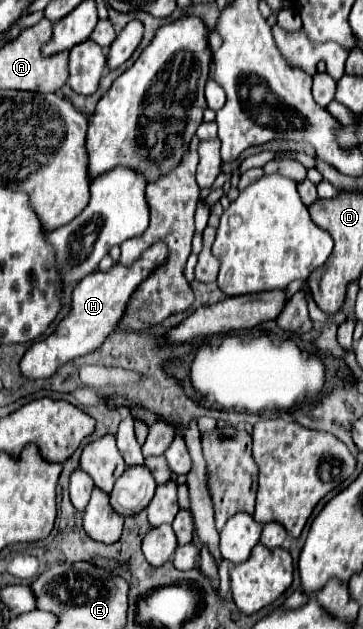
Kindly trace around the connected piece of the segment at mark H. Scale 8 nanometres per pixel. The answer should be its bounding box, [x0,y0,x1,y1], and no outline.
[19,245,167,379]

